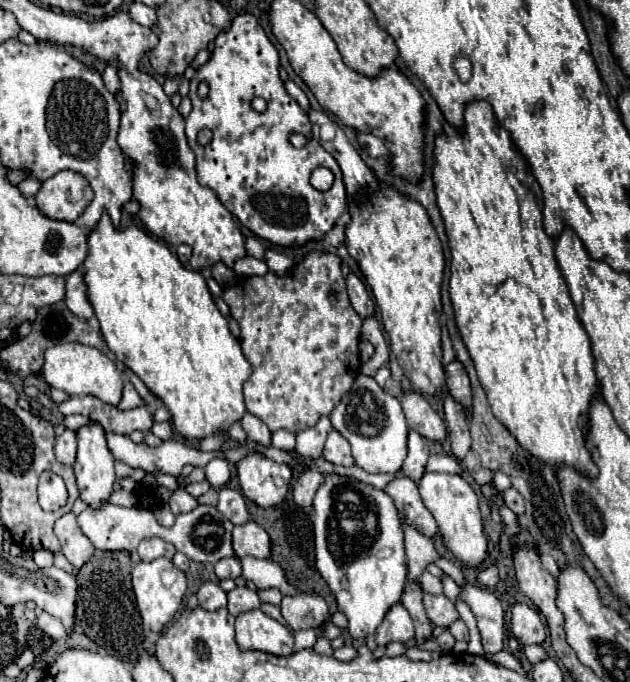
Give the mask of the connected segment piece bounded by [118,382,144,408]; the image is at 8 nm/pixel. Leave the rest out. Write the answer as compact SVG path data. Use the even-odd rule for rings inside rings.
M130 382L124 384L122 400L118 404L118 408L134 408L134 406L142 406L142 398L138 396L138 392L134 390L134 386Z

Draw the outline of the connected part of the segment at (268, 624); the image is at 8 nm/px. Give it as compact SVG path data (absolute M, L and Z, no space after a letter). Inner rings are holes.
M262 610L242 612L236 618L236 642L240 650L262 650L276 656L294 652L292 632Z

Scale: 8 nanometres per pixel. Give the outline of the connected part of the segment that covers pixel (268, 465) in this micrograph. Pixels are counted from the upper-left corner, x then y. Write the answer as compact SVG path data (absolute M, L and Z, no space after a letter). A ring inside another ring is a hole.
M246 456L236 464L244 496L262 508L276 506L284 500L292 478L292 468L280 466L264 456Z

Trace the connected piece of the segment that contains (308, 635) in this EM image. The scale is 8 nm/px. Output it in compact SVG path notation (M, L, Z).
M302 630L296 632L296 650L304 650L304 648L312 648L316 642L316 632L314 630Z

